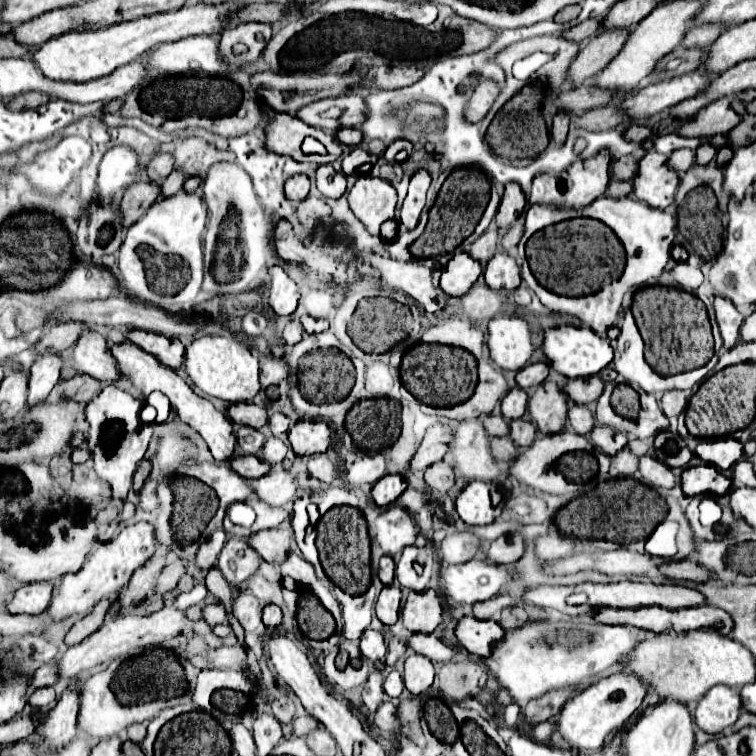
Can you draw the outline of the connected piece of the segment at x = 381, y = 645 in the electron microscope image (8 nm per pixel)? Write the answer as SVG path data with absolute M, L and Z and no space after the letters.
M367 629L363 635L361 635L361 653L373 661L379 661L385 657L385 651L387 651L387 645L383 641L383 635L379 631L373 631L373 629Z

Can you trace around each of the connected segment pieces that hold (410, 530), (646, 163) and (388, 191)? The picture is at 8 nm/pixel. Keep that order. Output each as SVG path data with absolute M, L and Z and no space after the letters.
M399 505L383 511L377 517L377 537L375 539L379 541L379 547L387 555L397 555L405 547L413 545L417 539L417 533L419 529L413 523L411 515Z
M649 149L647 155L639 163L639 171L635 175L635 197L649 203L651 207L665 209L673 203L679 175L675 169L667 167L667 155Z
M361 177L347 197L351 211L365 223L365 227L373 235L379 235L381 225L395 215L397 191L385 179Z

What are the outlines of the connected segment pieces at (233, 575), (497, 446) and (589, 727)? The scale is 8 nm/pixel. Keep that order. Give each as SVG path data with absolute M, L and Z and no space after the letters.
M229 537L217 567L229 585L237 587L259 569L259 553L247 543L247 537Z
M508 435L492 438L490 441L490 449L494 459L512 461L517 456L516 446Z
M615 673L575 695L563 707L557 721L557 731L579 749L585 749L585 751L599 749L607 733L623 727L623 723L639 709L645 695L647 695L647 685L641 677L631 675L631 673Z

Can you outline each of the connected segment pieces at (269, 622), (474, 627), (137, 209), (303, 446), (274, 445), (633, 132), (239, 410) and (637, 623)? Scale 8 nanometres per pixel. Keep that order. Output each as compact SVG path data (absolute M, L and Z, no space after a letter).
M267 605L263 609L263 623L267 625L267 629L277 629L283 623L283 613L277 605Z
M463 617L455 629L455 635L469 653L489 657L493 645L503 639L505 631L495 621L477 621L473 617Z
M155 183L129 185L125 189L125 195L123 195L121 205L119 205L119 211L123 215L123 223L127 227L133 225L151 207L151 203L159 197L159 193L161 193L161 189Z
M297 421L289 431L289 441L297 455L325 453L331 443L329 421Z
M271 436L267 439L262 448L261 459L271 465L274 465L285 459L287 451L287 445L280 438Z
M635 124L631 126L625 133L624 138L627 141L632 141L635 143L642 143L652 134L652 130L643 125Z
M237 403L229 407L229 417L233 419L233 423L241 423L241 425L249 425L255 429L261 429L263 425L267 425L267 411L255 403Z
M701 605L701 607L687 607L681 611L665 611L663 607L643 607L643 609L633 609L633 611L621 611L621 609L609 609L605 607L605 611L597 611L597 615L593 615L599 623L607 623L607 625L633 625L633 627L641 627L641 629L651 629L655 633L665 633L665 631L675 631L675 633L685 633L685 631L695 631L695 629L707 629L713 627L715 621L723 621L723 635L729 635L729 631L733 629L733 619L727 611L711 607L711 605Z

